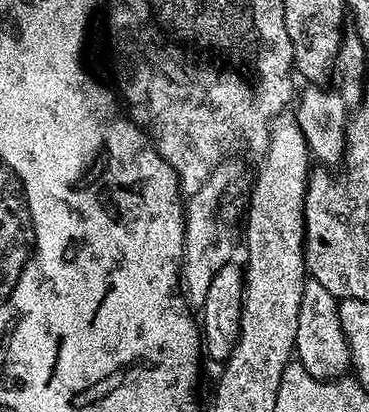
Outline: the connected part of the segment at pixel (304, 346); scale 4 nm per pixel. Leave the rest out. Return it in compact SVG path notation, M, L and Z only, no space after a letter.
M309 280L303 288L303 300L299 304L299 316L295 328L296 361L301 363L303 369L311 372L316 378L335 379L340 378L350 369L349 341L345 339L345 333L341 327L341 321L337 315L338 299L333 297L323 284Z

